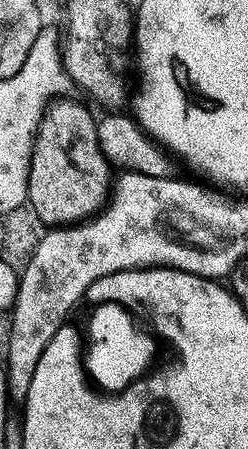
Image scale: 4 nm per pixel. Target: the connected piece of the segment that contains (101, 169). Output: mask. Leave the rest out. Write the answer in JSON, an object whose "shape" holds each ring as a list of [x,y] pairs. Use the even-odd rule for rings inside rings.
{"shape":[[[58,99],[49,105],[37,131],[33,157],[29,167],[28,203],[37,209],[42,225],[72,226],[100,213],[111,195],[111,166],[97,145],[97,120],[81,104],[73,100]]]}

